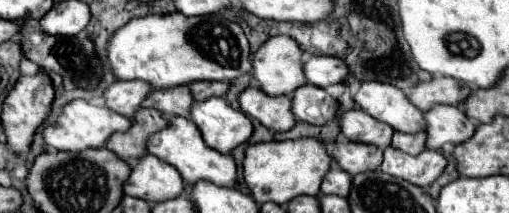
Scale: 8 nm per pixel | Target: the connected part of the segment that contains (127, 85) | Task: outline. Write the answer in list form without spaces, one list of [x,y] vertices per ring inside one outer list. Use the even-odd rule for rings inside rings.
[[[115,81],[111,83],[105,93],[105,105],[113,109],[119,115],[133,117],[133,113],[139,109],[141,101],[149,95],[151,87],[145,85],[145,81]]]

